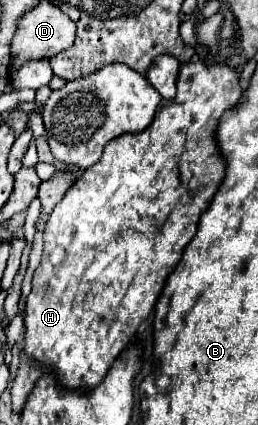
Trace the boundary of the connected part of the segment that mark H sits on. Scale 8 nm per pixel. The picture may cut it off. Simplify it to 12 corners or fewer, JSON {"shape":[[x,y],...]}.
{"shape":[[232,67],[176,97],[56,203],[24,347],[92,389],[224,179]]}

